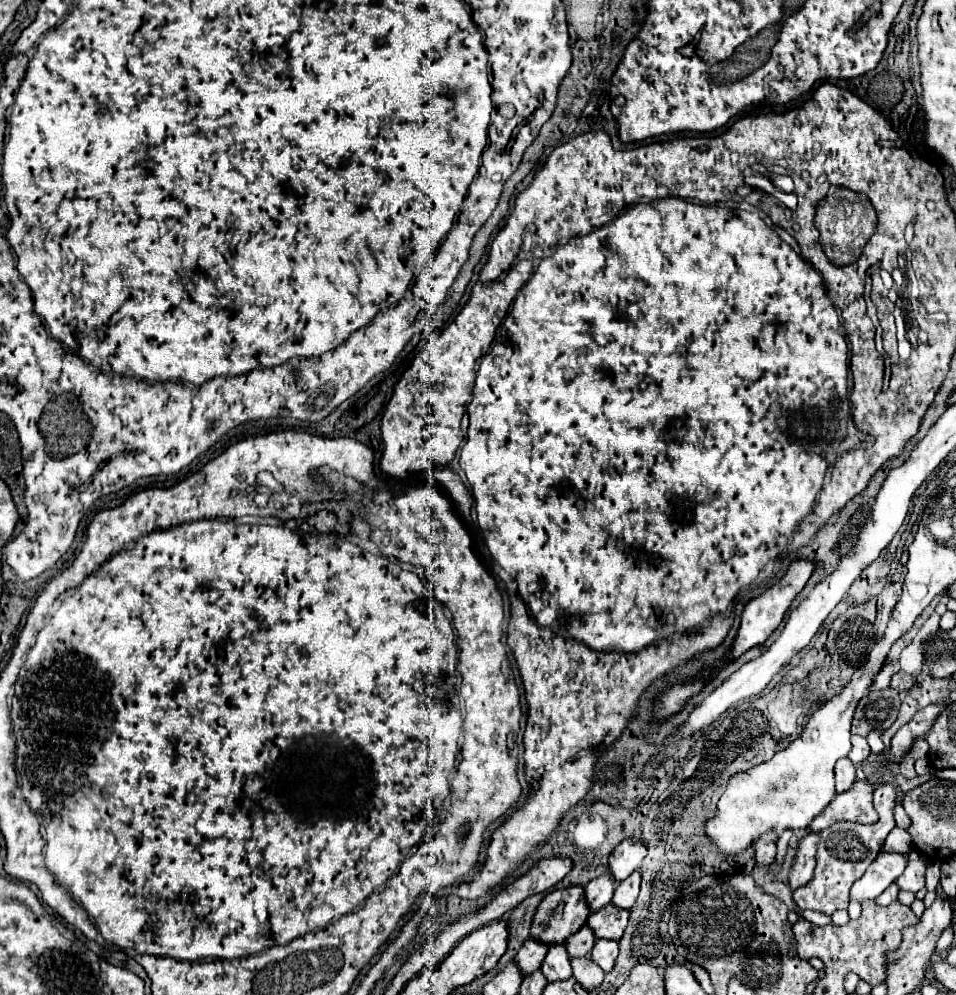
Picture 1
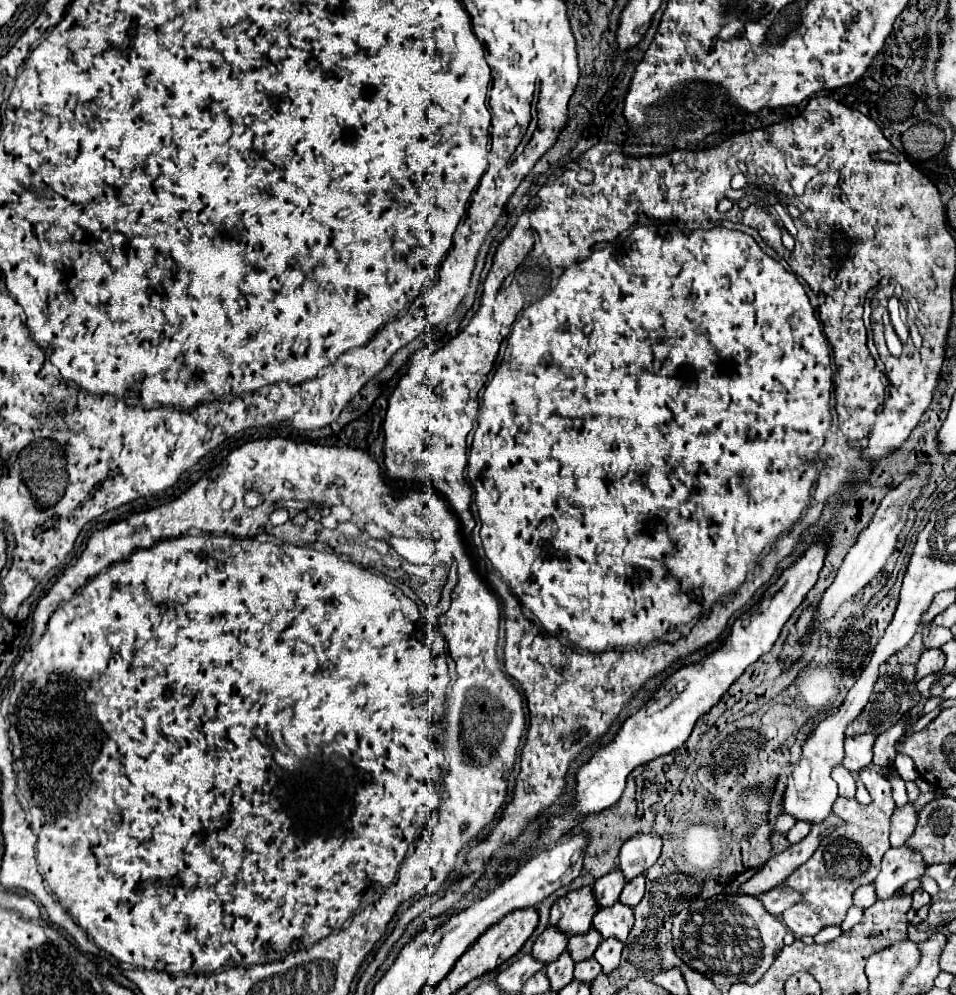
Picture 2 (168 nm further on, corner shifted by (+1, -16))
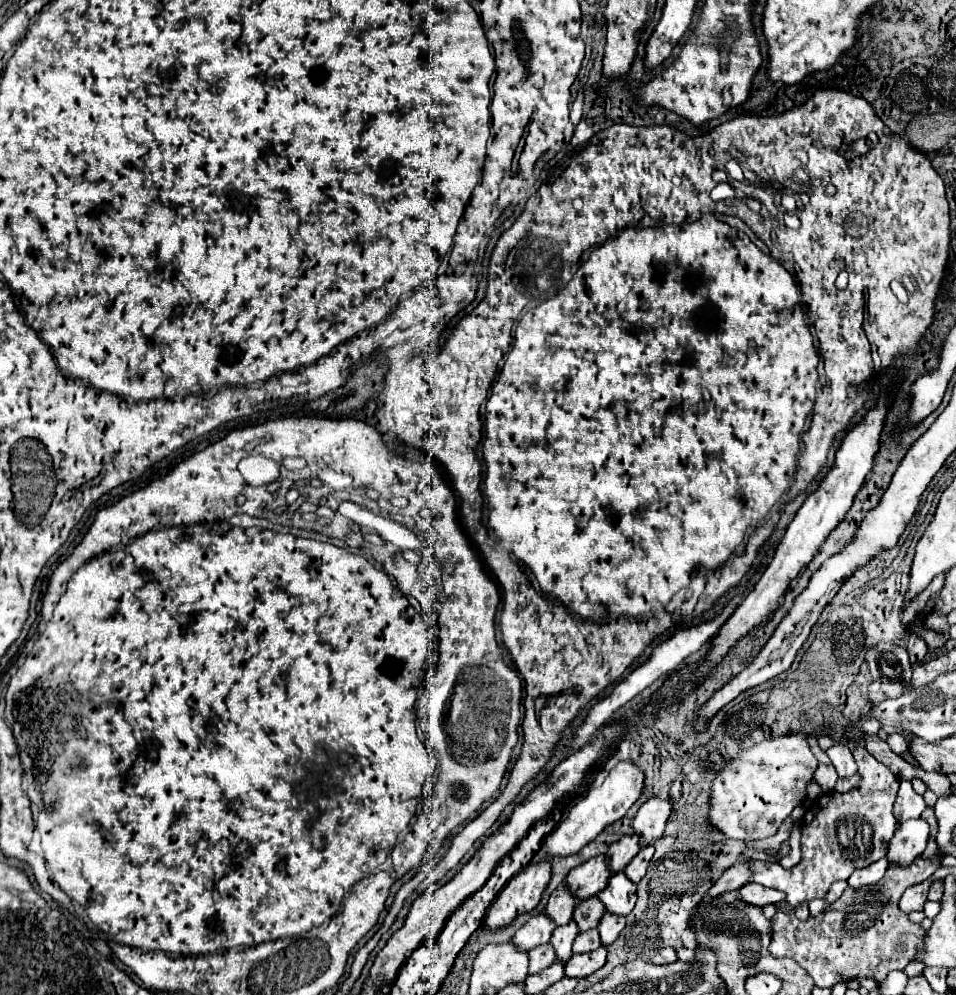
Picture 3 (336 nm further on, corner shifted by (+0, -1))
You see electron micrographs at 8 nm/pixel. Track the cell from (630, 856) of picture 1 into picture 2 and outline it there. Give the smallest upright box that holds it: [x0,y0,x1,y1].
[619,834,663,882]

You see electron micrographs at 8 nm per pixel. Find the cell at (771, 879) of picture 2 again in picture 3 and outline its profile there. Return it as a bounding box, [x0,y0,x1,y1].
[708,863,750,899]

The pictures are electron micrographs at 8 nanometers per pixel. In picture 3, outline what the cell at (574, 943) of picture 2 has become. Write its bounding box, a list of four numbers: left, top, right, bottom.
[574,895,606,931]

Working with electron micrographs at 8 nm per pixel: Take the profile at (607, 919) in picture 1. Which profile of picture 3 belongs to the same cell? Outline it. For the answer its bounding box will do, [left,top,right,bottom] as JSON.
[598,871,636,915]

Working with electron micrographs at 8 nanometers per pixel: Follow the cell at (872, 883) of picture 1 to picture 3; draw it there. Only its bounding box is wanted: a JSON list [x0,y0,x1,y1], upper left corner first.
[888,819,930,865]

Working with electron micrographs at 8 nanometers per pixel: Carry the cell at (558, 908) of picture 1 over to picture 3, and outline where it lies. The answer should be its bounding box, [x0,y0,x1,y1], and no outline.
[566,855,612,899]

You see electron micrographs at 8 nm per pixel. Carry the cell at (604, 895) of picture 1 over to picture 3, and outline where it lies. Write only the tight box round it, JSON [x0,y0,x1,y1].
[606,833,642,873]

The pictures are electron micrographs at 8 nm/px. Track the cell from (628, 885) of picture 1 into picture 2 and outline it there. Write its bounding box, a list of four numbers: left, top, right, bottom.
[619,876,645,908]

